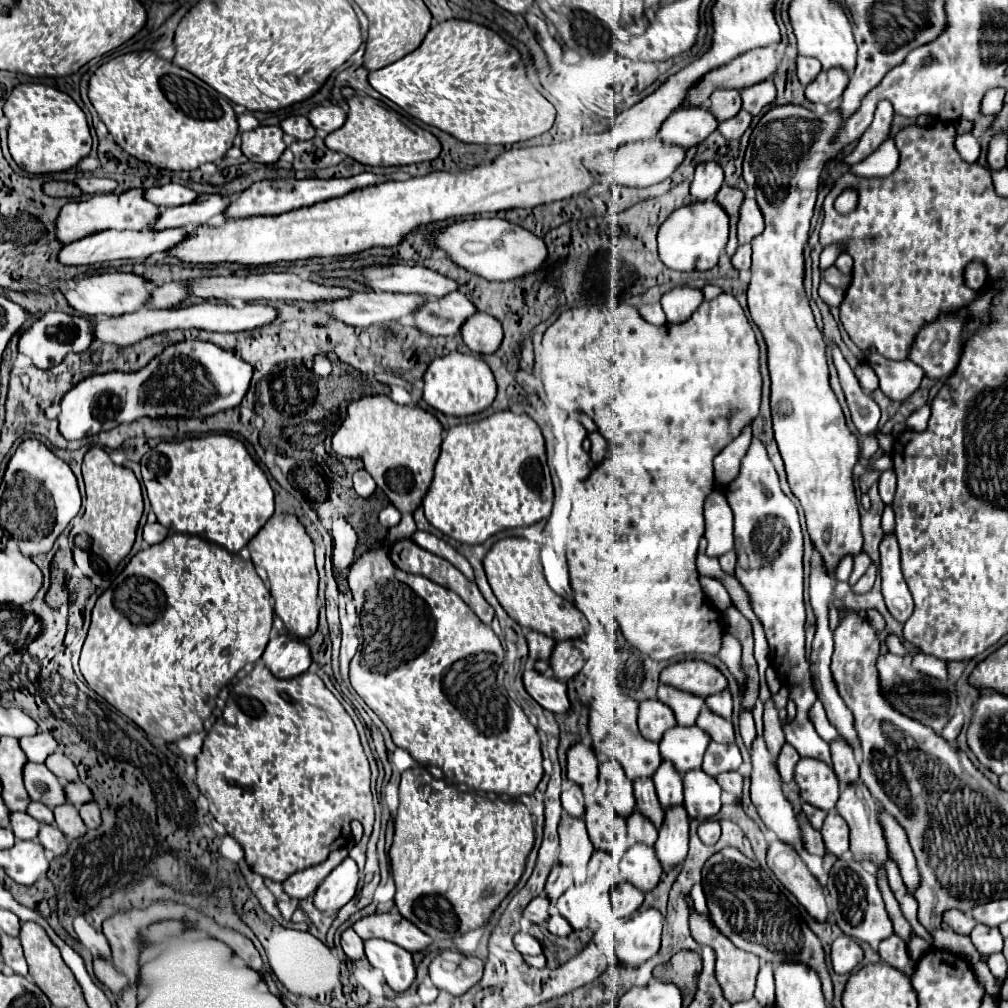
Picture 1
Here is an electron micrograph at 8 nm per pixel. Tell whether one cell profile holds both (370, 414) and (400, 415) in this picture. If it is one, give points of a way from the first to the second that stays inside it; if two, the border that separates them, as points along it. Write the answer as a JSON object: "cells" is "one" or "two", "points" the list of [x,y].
{"cells":"one","points":[[387,421]]}

